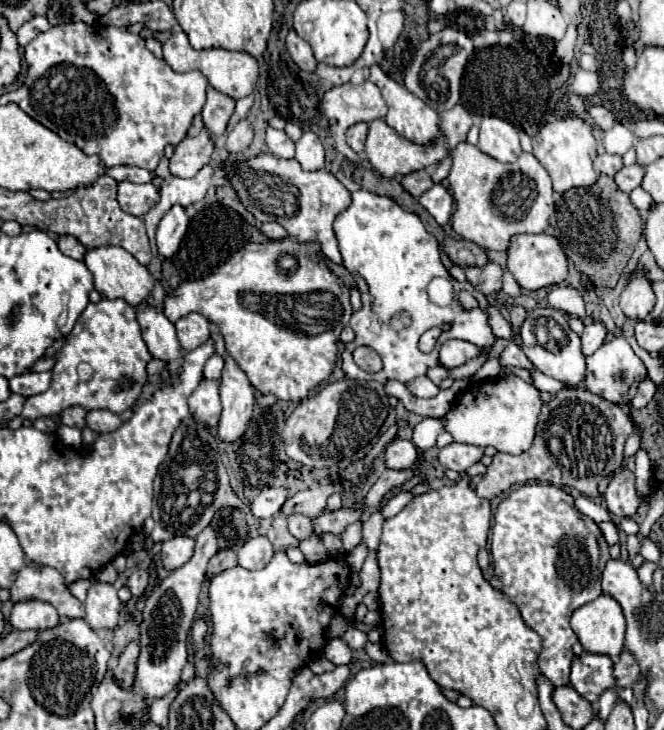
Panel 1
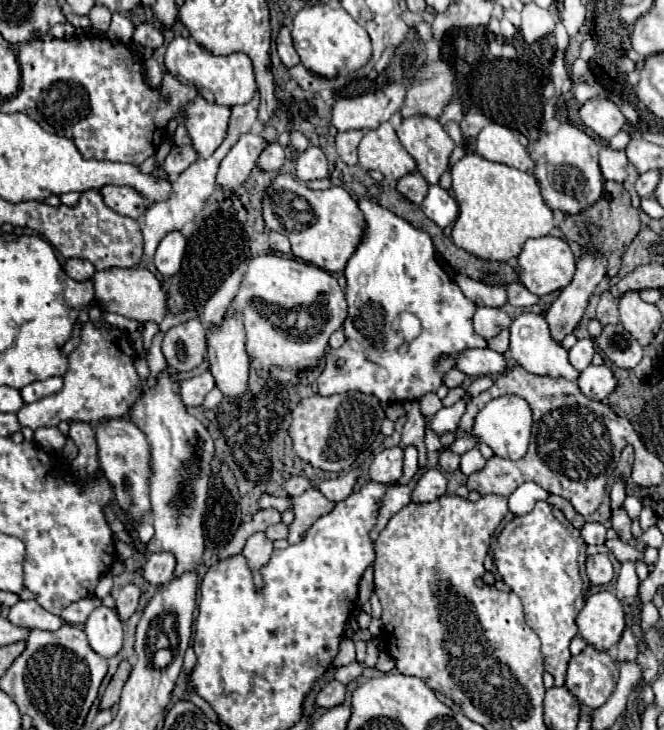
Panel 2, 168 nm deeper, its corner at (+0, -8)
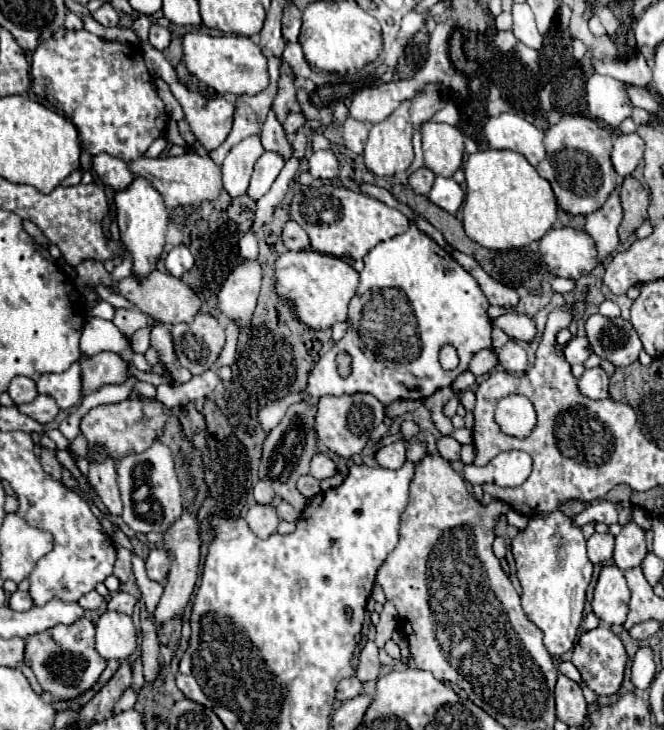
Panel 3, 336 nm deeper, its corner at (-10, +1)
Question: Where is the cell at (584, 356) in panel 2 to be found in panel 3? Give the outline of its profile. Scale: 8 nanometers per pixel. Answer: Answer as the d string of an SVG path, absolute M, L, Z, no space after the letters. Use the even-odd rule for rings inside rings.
M575 337L573 341L569 341L563 355L571 365L585 363L587 357L591 355L591 347L587 347L587 337Z

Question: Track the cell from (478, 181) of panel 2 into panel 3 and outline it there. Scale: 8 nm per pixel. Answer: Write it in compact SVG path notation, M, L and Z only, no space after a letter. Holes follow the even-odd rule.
M485 149L463 163L467 197L463 203L463 227L469 239L493 251L519 249L539 241L557 221L559 205L547 179L515 151Z

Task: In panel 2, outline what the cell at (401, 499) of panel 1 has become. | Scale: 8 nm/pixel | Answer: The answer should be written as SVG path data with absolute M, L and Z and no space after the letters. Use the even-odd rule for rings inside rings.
M431 468L423 474L423 478L419 480L417 488L413 490L413 496L411 500L413 502L433 502L437 500L439 496L445 494L445 488L447 488L447 480L445 480L445 474L439 470L439 468Z

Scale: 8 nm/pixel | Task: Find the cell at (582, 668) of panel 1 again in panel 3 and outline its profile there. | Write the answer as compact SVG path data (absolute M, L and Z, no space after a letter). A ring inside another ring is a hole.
M597 627L593 631L587 631L579 637L579 643L573 649L573 665L579 669L583 681L587 687L591 687L597 695L615 695L621 689L625 665L627 665L627 651L621 643L621 639L607 627Z

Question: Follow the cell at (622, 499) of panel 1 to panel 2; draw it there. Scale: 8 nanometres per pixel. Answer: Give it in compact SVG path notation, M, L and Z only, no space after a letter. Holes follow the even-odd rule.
M617 510L617 512L613 512L611 522L613 522L613 530L617 532L619 540L627 544L627 542L631 540L631 518L627 516L627 512L625 512L625 510Z

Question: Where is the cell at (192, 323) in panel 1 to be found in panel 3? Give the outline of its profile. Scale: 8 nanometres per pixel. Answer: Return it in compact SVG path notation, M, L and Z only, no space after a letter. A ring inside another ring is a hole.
M197 313L191 323L177 323L171 327L175 355L179 365L187 367L193 375L201 375L203 371L211 369L215 359L219 357L223 345L225 345L225 329L223 325L209 313Z

